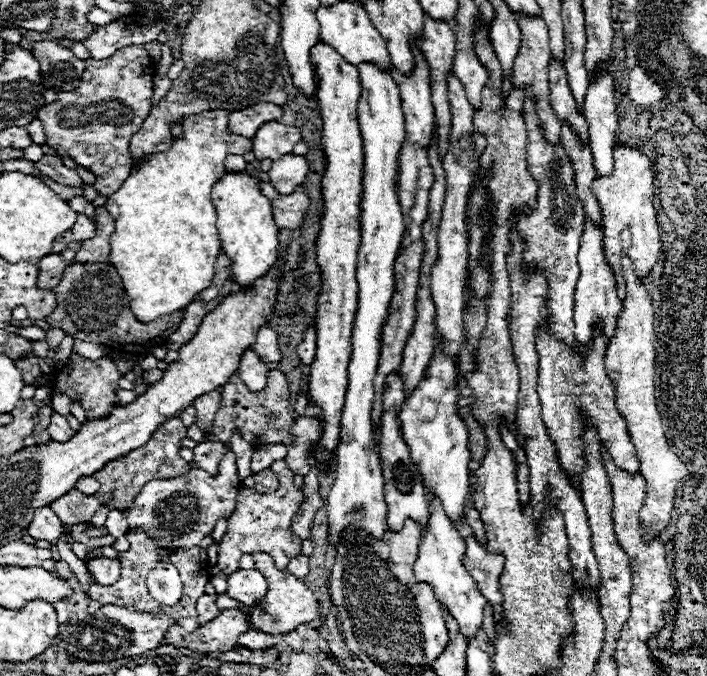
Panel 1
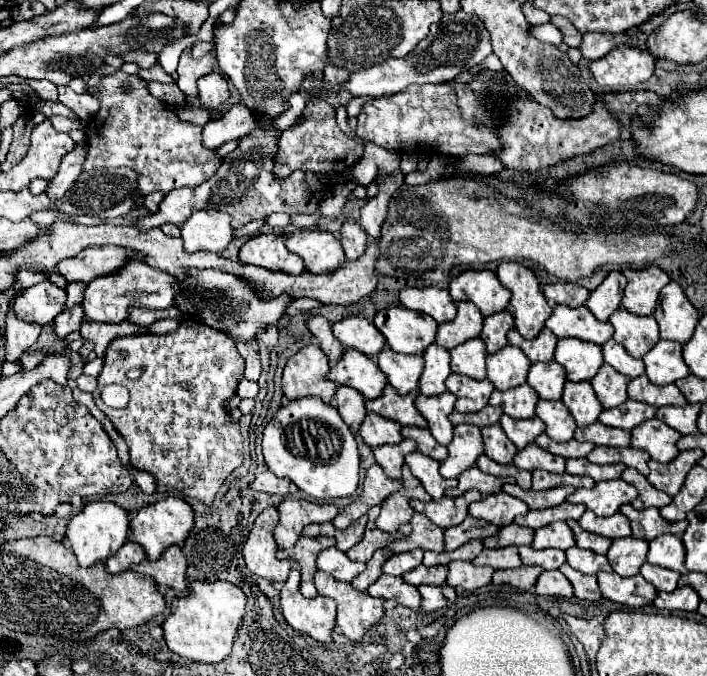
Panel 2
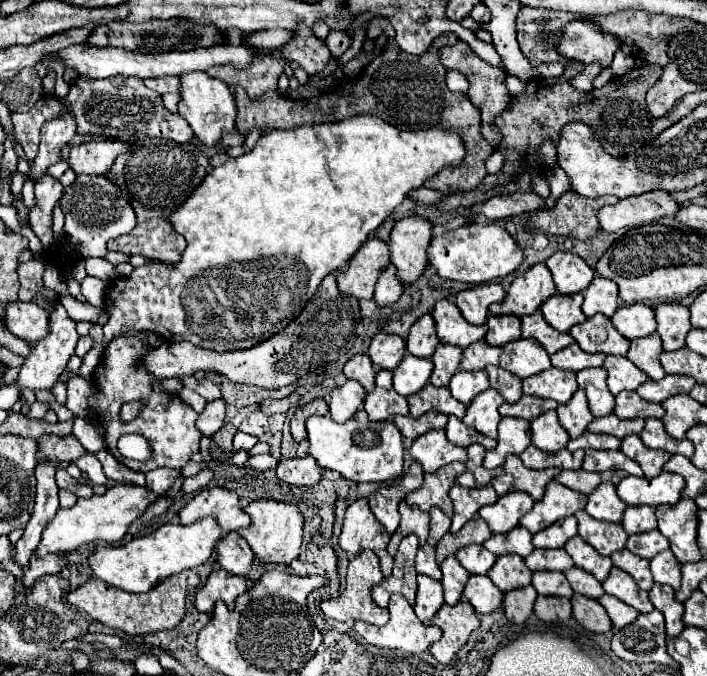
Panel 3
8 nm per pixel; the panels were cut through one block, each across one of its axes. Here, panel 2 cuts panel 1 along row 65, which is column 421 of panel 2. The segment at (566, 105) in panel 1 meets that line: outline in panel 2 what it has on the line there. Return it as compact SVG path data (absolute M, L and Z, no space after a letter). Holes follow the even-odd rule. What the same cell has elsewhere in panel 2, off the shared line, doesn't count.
M412 550L412 552L402 552L402 554L394 554L392 558L388 558L382 566L384 574L390 576L402 576L404 572L416 568L422 564L422 550Z

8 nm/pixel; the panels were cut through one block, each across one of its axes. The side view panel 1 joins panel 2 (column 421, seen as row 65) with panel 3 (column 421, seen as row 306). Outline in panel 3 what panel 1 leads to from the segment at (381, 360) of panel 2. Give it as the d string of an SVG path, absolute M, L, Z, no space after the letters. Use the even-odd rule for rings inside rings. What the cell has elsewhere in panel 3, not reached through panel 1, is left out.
M406 354L394 372L394 390L400 396L410 396L428 384L432 374L432 360Z

